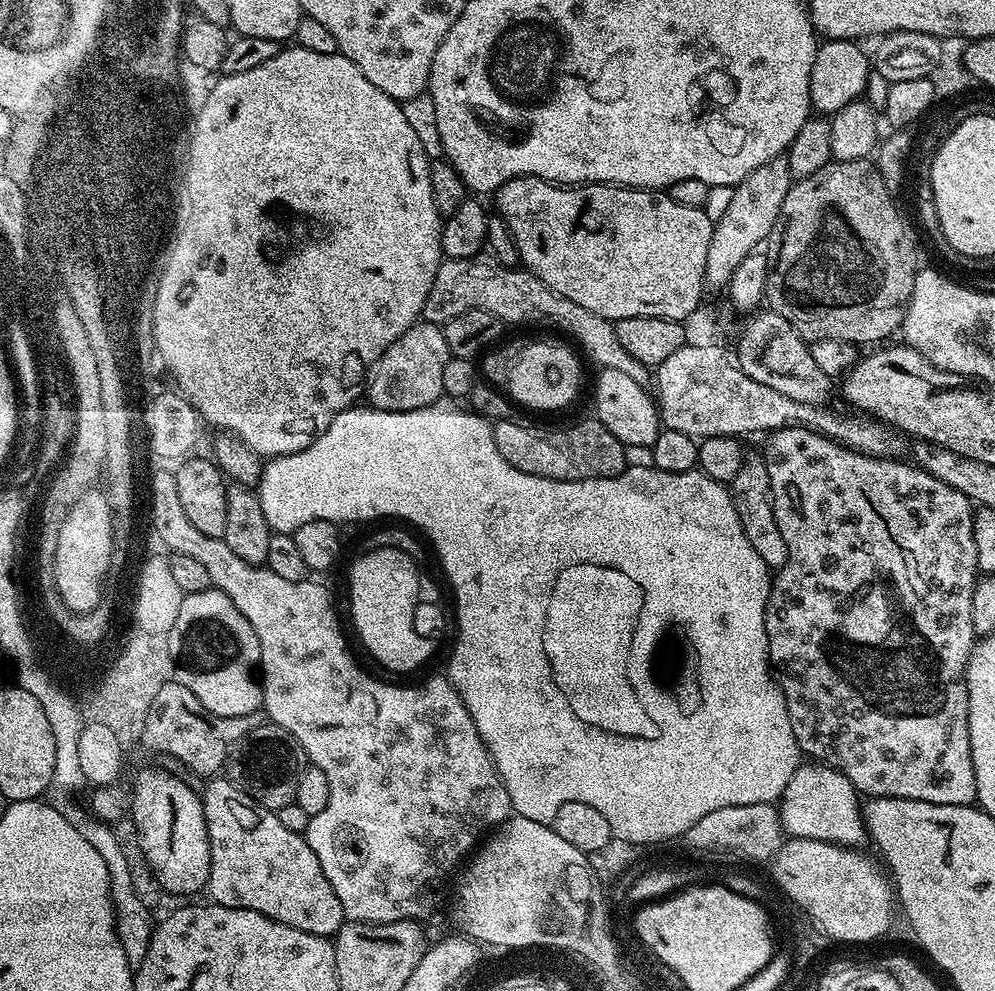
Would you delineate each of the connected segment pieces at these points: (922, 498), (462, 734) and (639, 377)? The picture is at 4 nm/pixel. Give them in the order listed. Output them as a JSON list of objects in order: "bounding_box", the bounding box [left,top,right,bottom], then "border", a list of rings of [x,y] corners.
[{"bounding_box":[762,428,978,805],"border":[[[777,428],[767,440],[762,459],[770,474],[774,518],[788,551],[783,568],[771,577],[768,608],[764,611],[768,663],[776,683],[784,692],[790,727],[794,729],[794,738],[801,753],[841,772],[854,785],[857,793],[868,798],[889,796],[935,804],[971,805],[976,800],[976,779],[970,750],[968,691],[964,671],[974,647],[970,598],[978,579],[972,501],[915,463],[903,464],[900,458],[867,456],[836,444],[809,428]]]},{"bounding_box":[152,471,513,924],"border":[[[175,471],[156,472],[152,476],[152,528],[156,531],[157,538],[169,548],[169,553],[194,558],[194,562],[199,562],[206,569],[206,574],[210,574],[212,587],[228,595],[230,602],[238,606],[246,622],[250,622],[254,634],[258,634],[260,647],[258,676],[262,681],[263,711],[271,723],[277,724],[279,728],[285,728],[300,743],[300,748],[310,761],[311,767],[322,770],[322,774],[326,774],[326,782],[330,782],[330,802],[326,802],[326,810],[322,810],[322,814],[308,817],[308,828],[302,835],[307,840],[310,850],[314,850],[322,866],[322,874],[326,874],[330,886],[334,886],[334,894],[338,894],[338,902],[342,902],[345,917],[357,924],[385,924],[399,920],[424,922],[436,904],[436,891],[443,886],[444,876],[450,875],[452,871],[455,873],[461,867],[462,861],[481,843],[485,833],[503,824],[509,816],[513,815],[510,794],[506,794],[506,786],[494,766],[492,755],[488,753],[488,747],[482,742],[470,718],[470,712],[466,710],[462,698],[456,693],[452,683],[440,675],[430,677],[425,684],[403,688],[400,684],[387,684],[384,680],[375,680],[374,677],[367,676],[356,665],[356,660],[352,657],[347,642],[344,641],[340,620],[332,609],[331,594],[322,585],[315,584],[315,579],[286,582],[286,578],[278,578],[278,574],[271,572],[267,566],[242,562],[242,558],[238,558],[238,554],[234,554],[222,538],[210,538],[210,534],[202,534],[202,530],[194,530],[190,518],[186,518],[186,510],[182,510],[182,501],[178,499]]]},{"bounding_box":[423,254,649,385],"border":[[[484,254],[461,260],[445,259],[438,274],[434,274],[434,286],[430,286],[430,294],[426,294],[423,319],[429,324],[443,326],[450,318],[475,308],[494,314],[508,326],[552,323],[558,331],[565,332],[573,340],[573,345],[580,344],[579,351],[584,351],[596,366],[622,370],[622,374],[634,378],[634,382],[643,385],[649,383],[649,365],[638,362],[638,358],[622,350],[622,342],[618,342],[613,321],[598,314],[590,314],[586,306],[578,306],[578,302],[570,302],[570,298],[550,290],[550,286],[543,284],[535,274],[523,267],[499,264],[495,258]]]}]

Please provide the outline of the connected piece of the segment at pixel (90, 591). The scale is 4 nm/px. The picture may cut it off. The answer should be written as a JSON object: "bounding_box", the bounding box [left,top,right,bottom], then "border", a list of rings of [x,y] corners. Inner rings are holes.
{"bounding_box":[54,492,114,611],"border":[[[88,492],[74,502],[73,508],[66,514],[66,520],[62,523],[62,530],[59,531],[54,569],[57,574],[57,588],[70,611],[92,607],[92,604],[96,603],[104,567],[114,559],[108,509],[100,492]]]}

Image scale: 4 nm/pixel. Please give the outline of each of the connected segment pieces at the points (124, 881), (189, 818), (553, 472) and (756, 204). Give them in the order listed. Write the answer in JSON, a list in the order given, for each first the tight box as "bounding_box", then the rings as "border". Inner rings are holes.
[{"bounding_box":[66,808,154,970],"border":[[[76,808],[67,809],[66,815],[82,834],[82,838],[86,838],[86,842],[90,842],[90,846],[94,846],[94,850],[98,850],[98,854],[102,854],[102,862],[106,862],[106,870],[110,878],[110,891],[112,892],[112,908],[116,911],[118,942],[122,942],[122,950],[126,950],[128,964],[135,970],[140,967],[142,958],[146,958],[146,950],[150,946],[154,927],[152,912],[139,901],[134,892],[129,867],[126,866],[125,855],[122,854],[121,847],[118,846],[113,829],[103,820],[95,819],[88,814],[83,816]]]},{"bounding_box":[130,768,210,898],"border":[[[148,768],[136,780],[136,785],[132,788],[132,800],[130,796],[130,819],[136,830],[136,835],[139,837],[141,854],[148,864],[149,871],[152,872],[153,878],[161,885],[165,892],[168,892],[173,898],[179,896],[188,896],[184,898],[192,898],[195,892],[203,893],[208,886],[208,879],[210,878],[210,842],[208,841],[208,831],[206,830],[206,818],[204,817],[204,805],[201,797],[187,784],[184,780],[179,780],[172,772],[163,772],[160,768]]]},{"bounding_box":[492,418,629,480],"border":[[[509,418],[492,424],[494,446],[498,446],[498,454],[502,454],[510,466],[526,474],[551,480],[597,480],[614,478],[629,467],[625,441],[614,438],[614,434],[595,418],[572,424],[569,428],[531,428],[514,421]]]},{"bounding_box":[705,155,794,289],"border":[[[787,155],[775,156],[770,162],[758,166],[743,180],[733,187],[733,198],[726,214],[715,221],[710,250],[706,254],[705,285],[709,289],[727,289],[732,280],[734,270],[738,270],[738,262],[746,258],[746,254],[757,251],[760,244],[772,235],[772,228],[778,222],[778,214],[782,210],[782,202],[786,202],[786,194],[792,189],[794,181],[788,169]]]}]

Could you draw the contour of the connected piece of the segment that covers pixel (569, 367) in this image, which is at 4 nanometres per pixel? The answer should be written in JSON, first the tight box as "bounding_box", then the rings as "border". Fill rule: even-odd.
{"bounding_box":[506,340,580,412],"border":[[[540,340],[537,344],[525,343],[521,347],[520,357],[514,364],[506,385],[507,393],[519,407],[521,404],[536,412],[556,412],[559,408],[566,407],[579,394],[580,364],[576,361],[577,353],[571,347],[568,348],[551,344],[548,340]]]}

